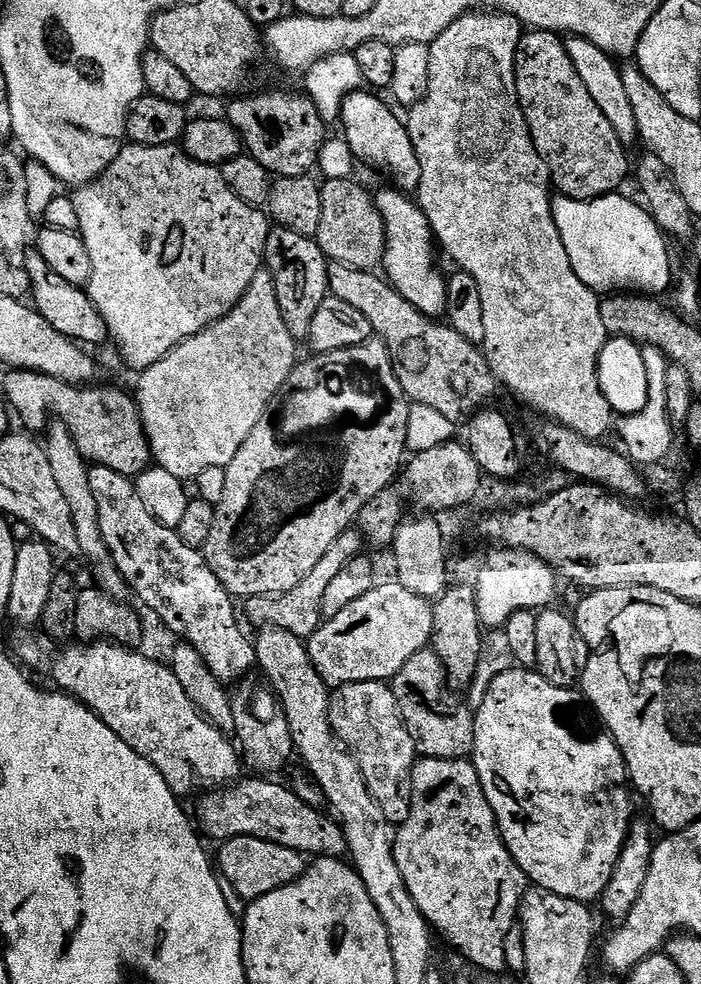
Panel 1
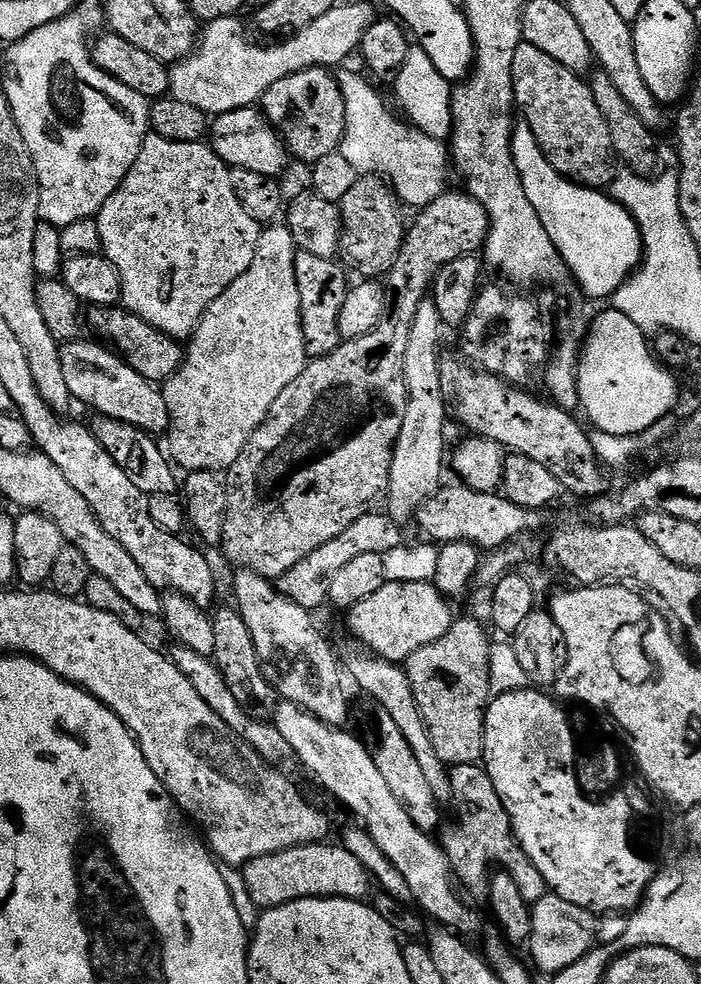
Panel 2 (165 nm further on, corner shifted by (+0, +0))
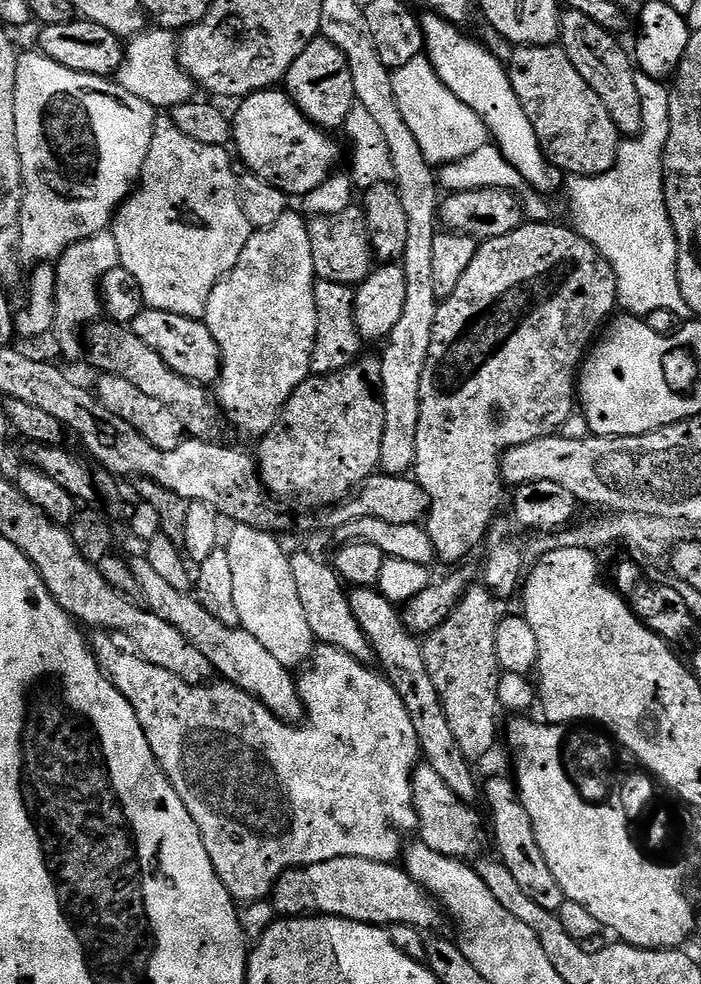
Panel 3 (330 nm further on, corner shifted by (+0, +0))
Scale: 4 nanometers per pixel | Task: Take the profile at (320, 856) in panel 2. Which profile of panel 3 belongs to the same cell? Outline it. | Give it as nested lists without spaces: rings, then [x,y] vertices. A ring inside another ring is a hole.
[[[357,856],[330,858],[326,862],[305,864],[303,868],[283,872],[272,887],[270,903],[280,918],[337,916],[363,924],[405,924],[421,930],[436,928],[440,924],[440,916],[442,920],[439,903],[425,888],[418,886],[403,867]]]

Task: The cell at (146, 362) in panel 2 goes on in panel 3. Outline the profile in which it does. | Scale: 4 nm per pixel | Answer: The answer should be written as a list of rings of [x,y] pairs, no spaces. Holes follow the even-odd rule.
[[[146,306],[138,314],[138,318],[134,318],[130,327],[134,334],[138,334],[138,338],[142,338],[142,342],[146,342],[146,346],[150,346],[150,350],[154,350],[154,354],[162,358],[162,362],[166,362],[166,366],[170,366],[170,370],[182,374],[182,378],[205,386],[215,385],[219,380],[218,342],[214,340],[214,334],[204,325],[203,319],[170,314],[166,310],[154,310]]]

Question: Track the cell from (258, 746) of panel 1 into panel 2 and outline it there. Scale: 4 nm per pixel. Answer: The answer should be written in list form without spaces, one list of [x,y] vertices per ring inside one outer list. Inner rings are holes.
[[[235,607],[218,608],[211,613],[214,628],[214,654],[211,659],[218,666],[226,686],[230,686],[234,698],[238,698],[238,702],[250,715],[257,718],[271,717],[278,697],[266,675],[265,665],[258,658],[254,638],[250,638],[250,630]]]

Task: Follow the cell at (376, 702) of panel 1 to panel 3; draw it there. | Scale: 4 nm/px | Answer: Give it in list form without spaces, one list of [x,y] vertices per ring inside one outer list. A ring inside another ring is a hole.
[[[417,763],[412,772],[412,804],[416,807],[418,840],[438,854],[452,856],[456,860],[467,861],[481,855],[480,816],[475,807],[463,804],[454,790],[442,782],[434,766]]]

